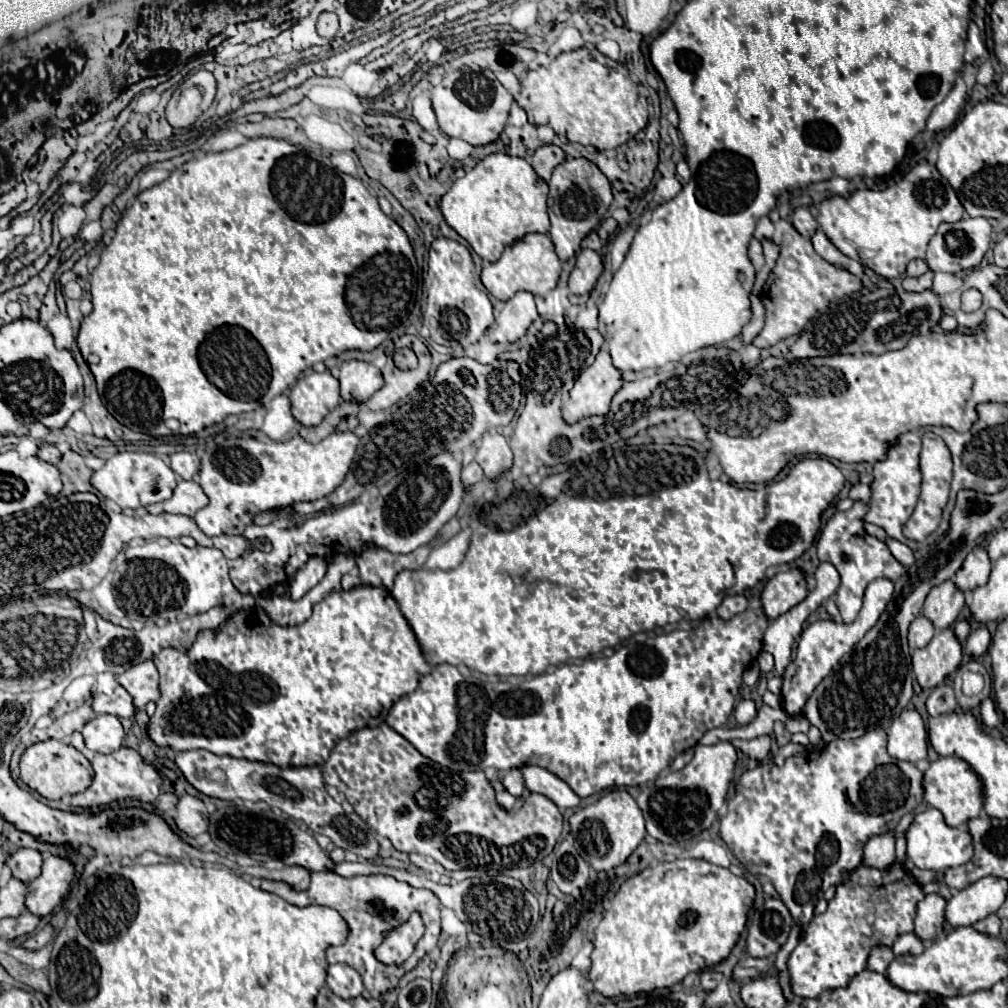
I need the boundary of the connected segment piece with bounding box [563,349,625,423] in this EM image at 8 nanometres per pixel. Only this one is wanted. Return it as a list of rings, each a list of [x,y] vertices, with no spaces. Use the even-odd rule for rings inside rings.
[[[601,349],[595,363],[581,373],[575,387],[569,391],[569,401],[563,405],[567,423],[575,423],[591,415],[607,415],[613,395],[623,387],[621,371],[613,367],[607,349]]]

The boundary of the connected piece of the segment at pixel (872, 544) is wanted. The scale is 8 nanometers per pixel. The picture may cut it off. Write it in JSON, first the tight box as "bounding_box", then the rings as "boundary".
{"bounding_box":[817,501,905,623],"boundary":[[[855,501],[849,511],[837,511],[825,525],[825,529],[819,535],[817,541],[817,557],[819,561],[829,561],[837,567],[841,575],[841,587],[837,591],[837,607],[841,611],[841,617],[845,623],[853,623],[861,603],[865,589],[871,581],[875,579],[889,579],[897,581],[905,569],[903,565],[889,553],[887,545],[871,535],[865,533],[863,529],[863,515],[867,513],[867,503],[865,501]]]}

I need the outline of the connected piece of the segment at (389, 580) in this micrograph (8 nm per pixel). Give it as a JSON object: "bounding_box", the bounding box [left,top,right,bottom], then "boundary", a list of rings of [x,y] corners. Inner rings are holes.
{"bounding_box":[355,545,427,587],"boundary":[[[363,545],[361,553],[357,553],[355,561],[359,567],[359,577],[363,585],[373,587],[393,587],[393,579],[403,569],[415,569],[421,567],[427,559],[427,545],[415,549],[409,555],[395,555],[387,549],[381,549],[377,545]],[[375,571],[387,571],[387,573],[375,573]]]}

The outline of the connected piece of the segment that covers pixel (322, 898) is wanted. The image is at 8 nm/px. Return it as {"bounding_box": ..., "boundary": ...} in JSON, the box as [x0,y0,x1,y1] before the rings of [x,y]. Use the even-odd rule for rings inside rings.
{"bounding_box":[261,871,441,997],"boundary":[[[319,871],[319,873],[311,873],[311,885],[305,891],[297,891],[283,881],[271,881],[271,879],[265,879],[261,883],[261,889],[275,893],[275,895],[283,897],[285,901],[299,905],[299,907],[327,905],[327,907],[335,909],[347,921],[349,935],[343,945],[327,949],[327,961],[329,963],[347,963],[353,969],[357,969],[359,975],[363,977],[365,989],[373,997],[381,997],[385,991],[393,989],[399,983],[399,979],[407,971],[411,971],[425,957],[425,953],[429,953],[437,945],[437,939],[439,939],[439,931],[441,931],[439,899],[427,889],[415,889],[409,883],[399,883],[397,879],[391,879],[387,875],[367,875],[367,877],[361,875],[355,879],[345,879],[345,877],[337,875],[335,871]],[[415,909],[421,913],[423,923],[427,927],[423,939],[419,941],[419,947],[415,949],[415,955],[411,955],[411,959],[407,959],[407,963],[403,963],[403,967],[387,967],[387,965],[379,963],[375,959],[373,951],[383,941],[383,933],[391,927],[399,927],[399,923],[407,921],[411,911],[415,911]]]}

